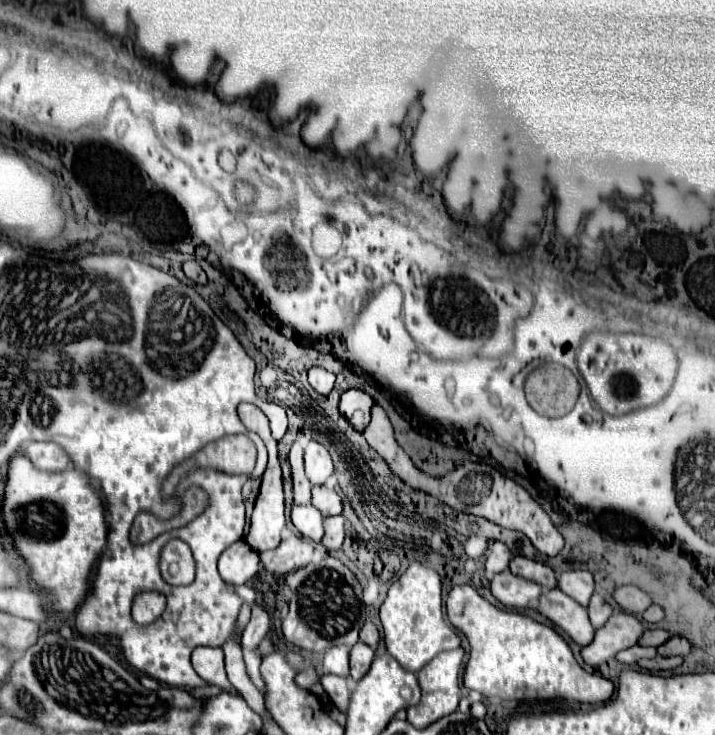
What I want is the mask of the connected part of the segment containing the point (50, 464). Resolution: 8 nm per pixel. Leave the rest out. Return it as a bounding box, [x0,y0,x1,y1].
[25,442,69,472]

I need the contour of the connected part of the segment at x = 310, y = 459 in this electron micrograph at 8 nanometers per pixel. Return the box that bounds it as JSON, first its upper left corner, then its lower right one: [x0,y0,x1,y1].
[305,442,333,484]

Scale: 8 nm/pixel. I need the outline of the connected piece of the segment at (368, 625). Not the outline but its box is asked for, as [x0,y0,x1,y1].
[361,622,379,648]

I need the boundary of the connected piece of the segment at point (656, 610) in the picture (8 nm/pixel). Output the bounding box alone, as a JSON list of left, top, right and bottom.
[643,604,665,622]

